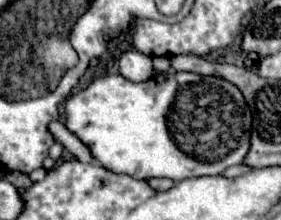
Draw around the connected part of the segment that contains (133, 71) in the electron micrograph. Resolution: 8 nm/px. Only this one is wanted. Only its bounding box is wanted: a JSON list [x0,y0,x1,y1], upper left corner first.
[120,50,154,82]

